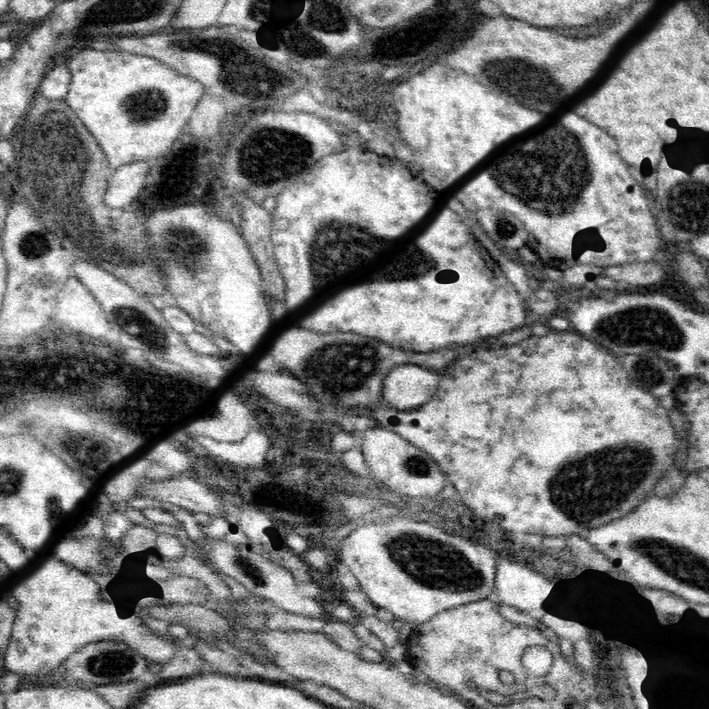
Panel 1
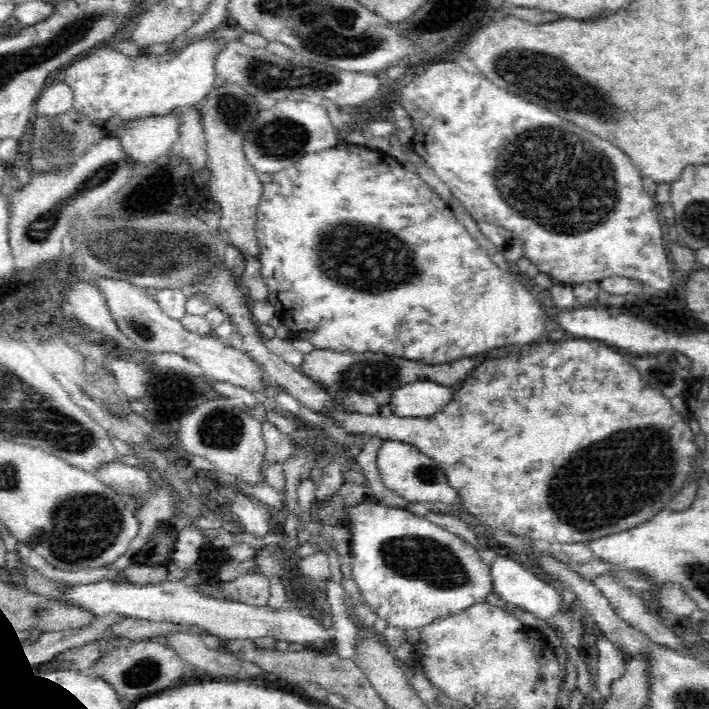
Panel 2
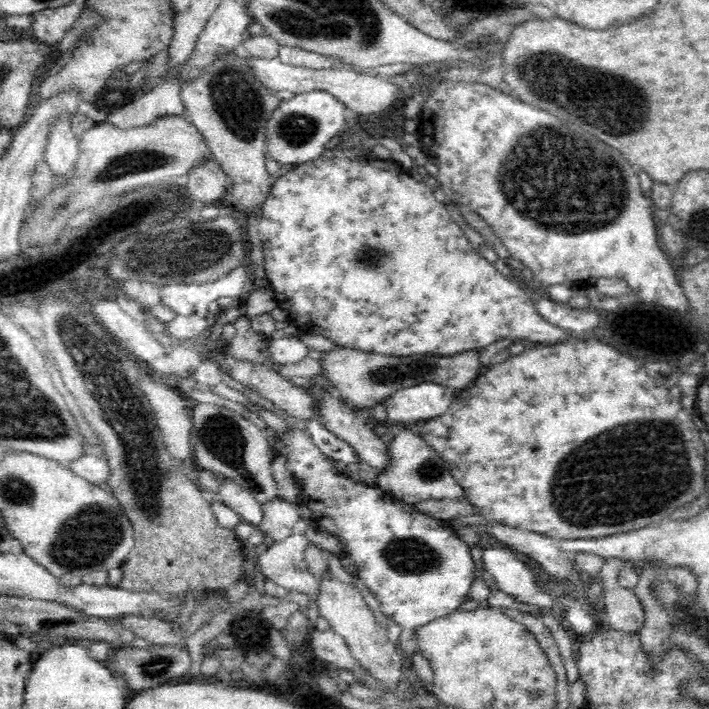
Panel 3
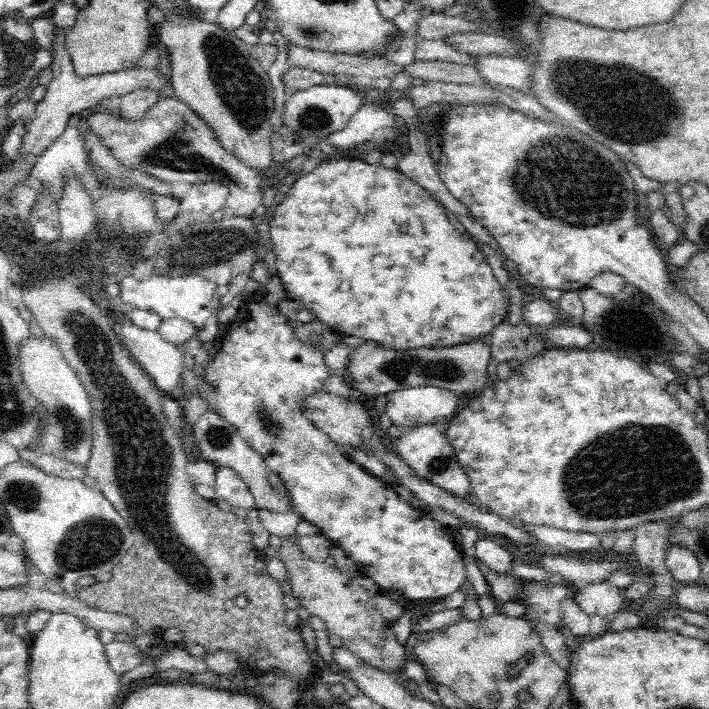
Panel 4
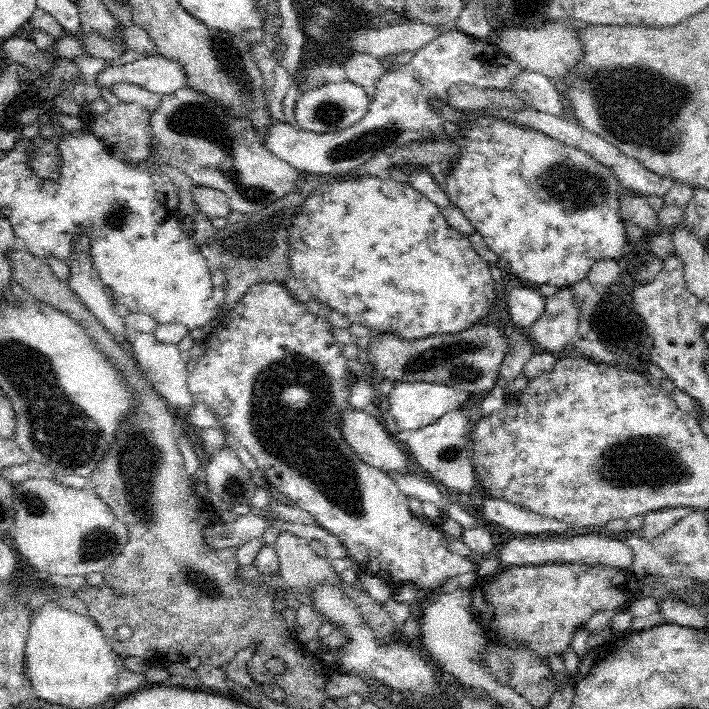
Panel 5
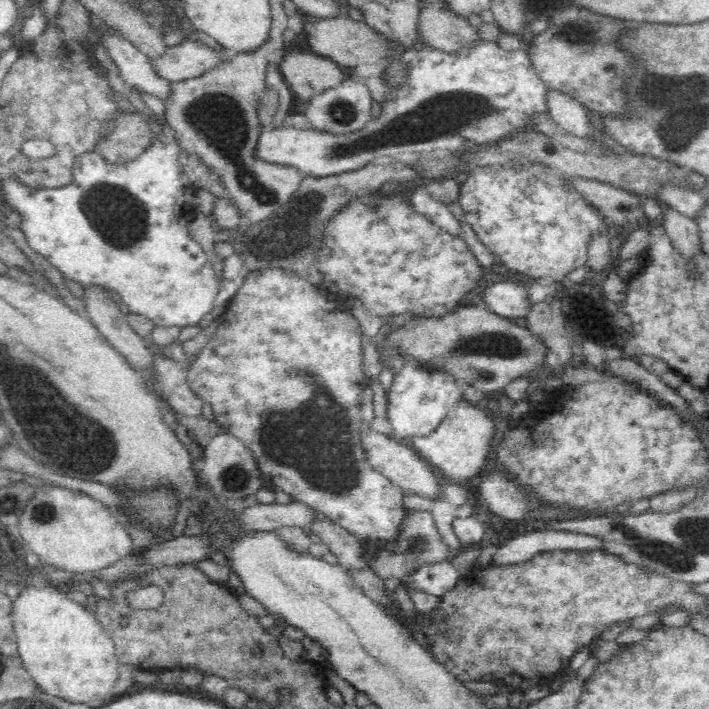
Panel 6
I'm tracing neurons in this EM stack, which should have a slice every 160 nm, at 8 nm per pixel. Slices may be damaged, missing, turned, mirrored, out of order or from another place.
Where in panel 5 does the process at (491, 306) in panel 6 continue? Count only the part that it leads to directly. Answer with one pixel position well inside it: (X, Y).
(525, 307)

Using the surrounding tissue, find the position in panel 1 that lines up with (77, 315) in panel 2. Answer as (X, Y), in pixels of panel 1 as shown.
(85, 323)

